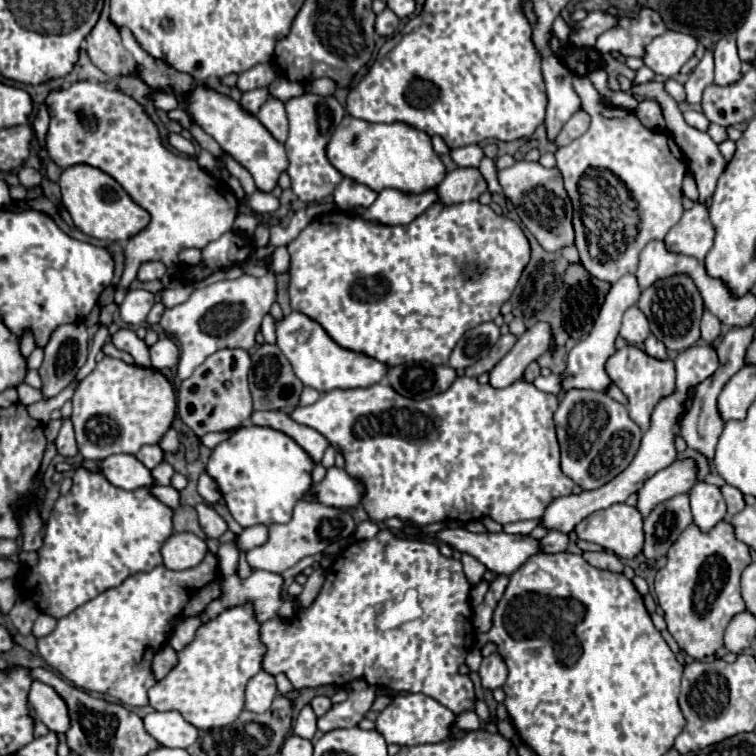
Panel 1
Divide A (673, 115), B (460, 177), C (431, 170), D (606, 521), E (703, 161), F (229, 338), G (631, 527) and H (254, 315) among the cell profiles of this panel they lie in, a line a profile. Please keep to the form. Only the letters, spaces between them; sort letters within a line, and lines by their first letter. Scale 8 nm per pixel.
A E
B
C
D G
F H

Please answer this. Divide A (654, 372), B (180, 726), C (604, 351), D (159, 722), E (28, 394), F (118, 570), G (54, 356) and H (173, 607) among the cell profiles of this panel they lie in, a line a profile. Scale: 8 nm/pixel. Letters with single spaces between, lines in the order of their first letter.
A
B D
C
E
F
G
H

